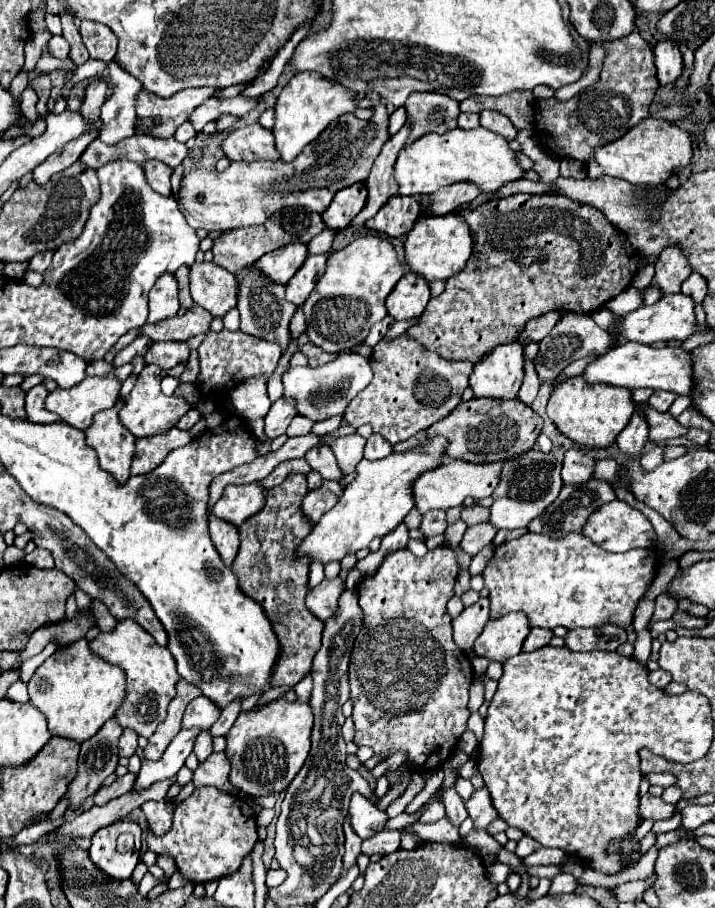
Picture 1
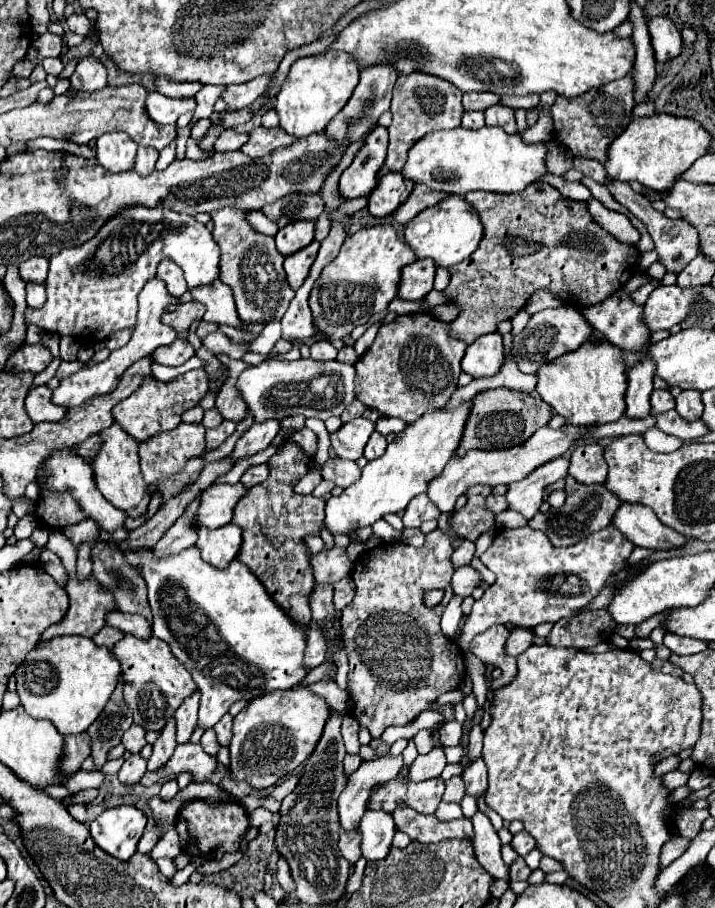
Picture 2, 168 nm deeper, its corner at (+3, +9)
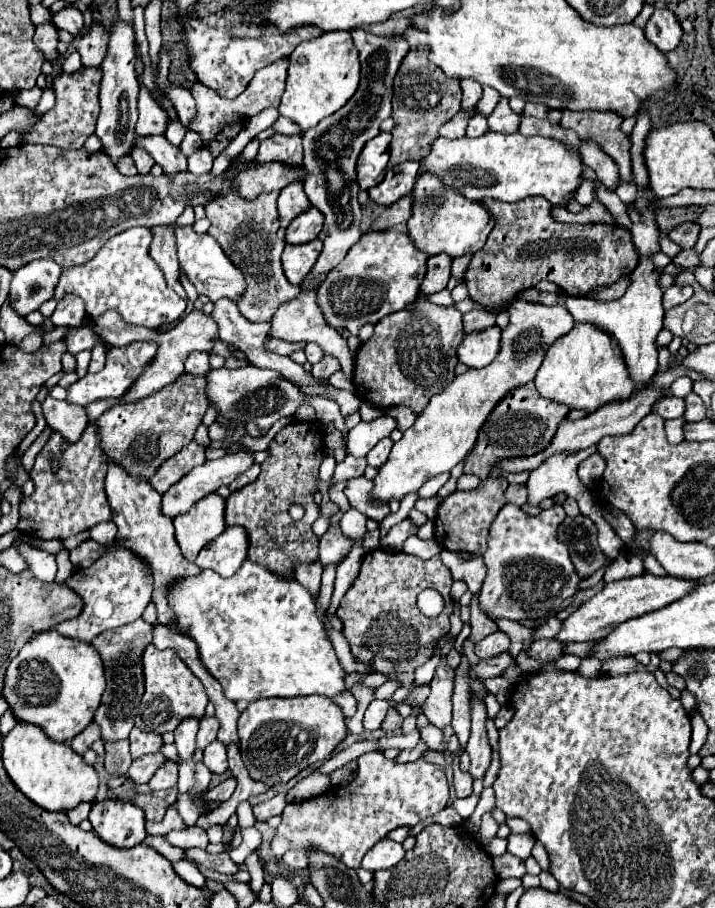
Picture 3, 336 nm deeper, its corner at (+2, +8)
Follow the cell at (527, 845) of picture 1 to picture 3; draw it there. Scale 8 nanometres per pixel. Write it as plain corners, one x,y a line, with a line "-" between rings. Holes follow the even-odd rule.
522,833
522,835
508,835
508,851
520,859
528,859
530,851
534,847
534,837
530,833

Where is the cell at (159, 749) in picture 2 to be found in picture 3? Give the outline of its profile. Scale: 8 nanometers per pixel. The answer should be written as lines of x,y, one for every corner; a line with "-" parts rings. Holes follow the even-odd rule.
166,761
158,771
156,775
150,779
150,789
152,791
160,791
160,789
170,789
170,787
176,787
176,781
178,781
178,765
174,761

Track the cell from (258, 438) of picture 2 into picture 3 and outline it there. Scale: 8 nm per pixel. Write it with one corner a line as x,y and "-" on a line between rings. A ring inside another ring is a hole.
238,451
238,453
230,453
230,455
224,455
220,459
214,459
214,461
206,461
202,463
200,467
192,469
186,477
182,477
176,485
172,485
164,495
162,495
162,513
170,519
186,513
190,509
190,505
194,505
196,501
200,501
202,497
210,495
210,493
216,493
220,485
228,485
232,483
240,473
244,473
250,465
252,465
252,451

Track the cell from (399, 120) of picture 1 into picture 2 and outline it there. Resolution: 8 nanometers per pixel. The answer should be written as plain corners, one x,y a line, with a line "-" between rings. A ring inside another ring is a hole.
377,126
373,132
369,132
353,164
341,174
339,194
343,200
367,196
377,186
377,172
385,162
388,142
387,128

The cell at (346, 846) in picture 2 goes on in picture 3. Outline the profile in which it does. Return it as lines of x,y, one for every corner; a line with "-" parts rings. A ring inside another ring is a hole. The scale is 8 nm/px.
380,751
366,753
358,759
356,777
348,785
338,789
334,787
318,797
286,805
282,813
282,823
278,825
272,841
272,853
280,859
290,849
318,849
326,855
336,857
346,867
358,869
362,857
366,855
366,851
372,849
372,845
376,845
376,841
380,841
396,827
412,827
424,821
426,817
436,815
446,807
446,803
448,803
448,781
438,765
428,763
424,759
418,759
414,763
396,763
392,759
386,759

